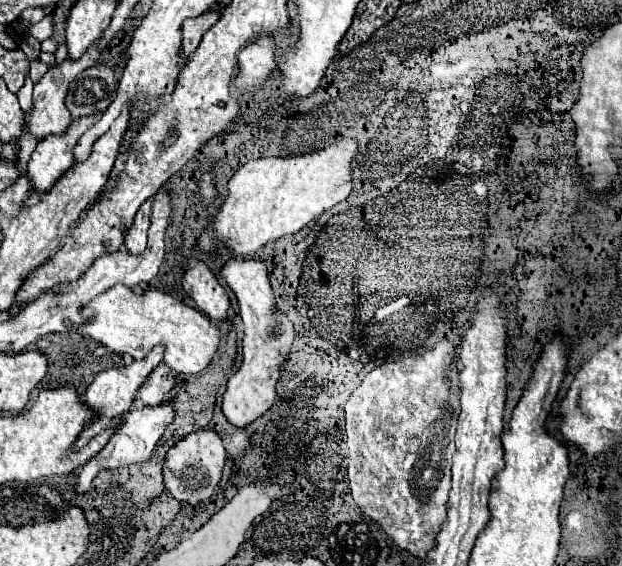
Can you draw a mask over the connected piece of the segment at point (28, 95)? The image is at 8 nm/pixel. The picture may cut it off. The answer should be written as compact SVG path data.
M26 75L26 81L24 81L22 89L18 91L18 99L20 99L20 107L22 107L24 111L28 111L28 109L32 107L32 87L34 87L34 83L32 83L32 81L30 81L30 77Z

